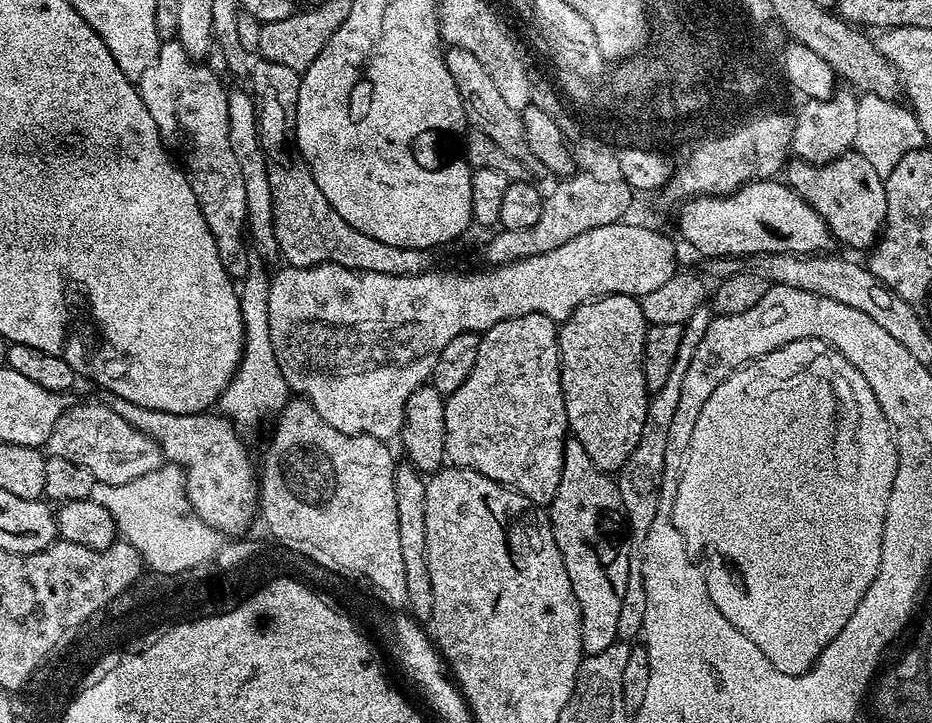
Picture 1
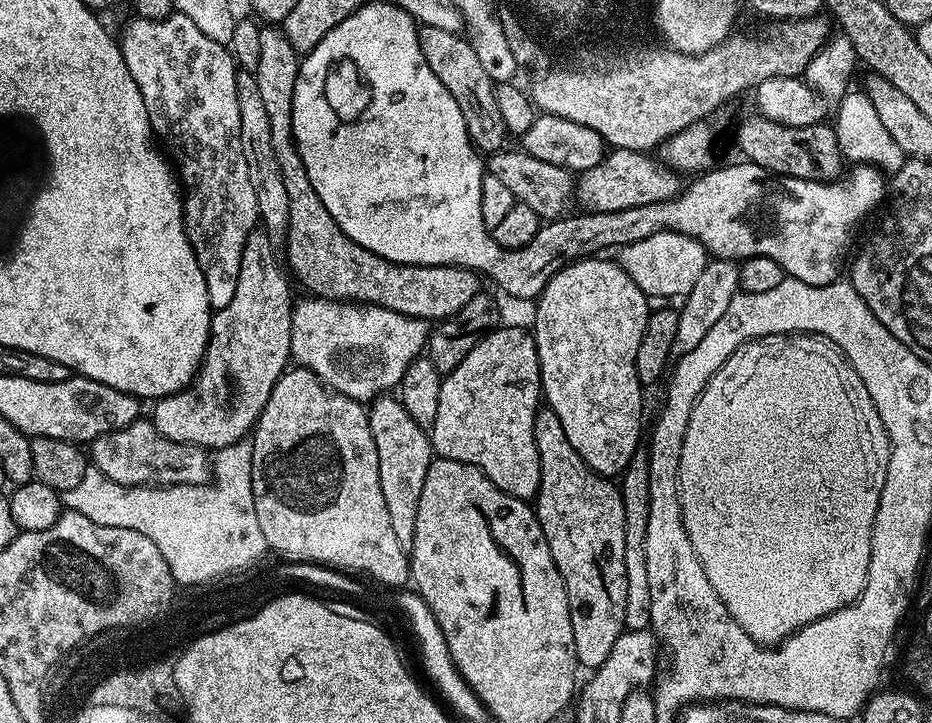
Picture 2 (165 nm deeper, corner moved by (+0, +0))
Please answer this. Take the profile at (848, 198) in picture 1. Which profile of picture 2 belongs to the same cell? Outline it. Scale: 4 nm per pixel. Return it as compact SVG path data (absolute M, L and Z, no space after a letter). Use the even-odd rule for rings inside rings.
M753 114L737 126L736 144L740 147L741 154L745 156L743 159L749 165L762 166L767 172L773 172L775 176L832 182L846 168L844 155L841 154L838 146L836 129L828 122L810 126L786 126L765 116Z

